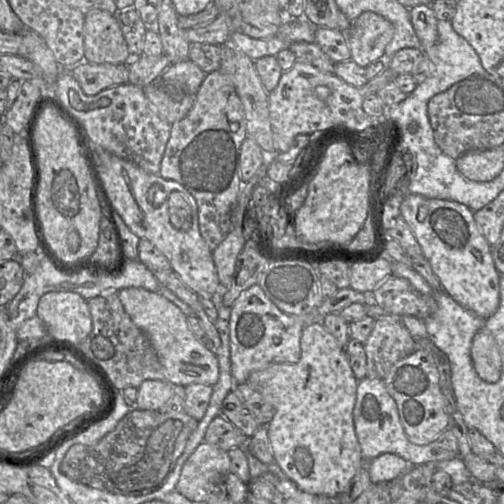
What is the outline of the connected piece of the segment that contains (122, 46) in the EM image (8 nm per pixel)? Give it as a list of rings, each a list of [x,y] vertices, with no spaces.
[[[91,10],[85,14],[84,59],[92,64],[128,64],[130,62],[132,55],[116,15],[103,10]]]

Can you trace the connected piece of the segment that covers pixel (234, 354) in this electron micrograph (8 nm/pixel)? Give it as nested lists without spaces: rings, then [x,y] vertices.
[[[255,284],[243,291],[233,306],[230,315],[230,357],[232,375],[237,383],[246,383],[251,373],[262,370],[274,363],[296,363],[301,358],[301,335],[303,329],[313,323],[323,324],[323,318],[329,313],[339,313],[351,304],[377,305],[373,291],[358,292],[352,288],[339,289],[333,296],[325,297],[322,304],[305,315],[291,315],[280,310],[265,294],[264,290]]]

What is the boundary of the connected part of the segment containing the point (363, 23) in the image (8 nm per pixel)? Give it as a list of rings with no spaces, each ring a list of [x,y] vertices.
[[[366,11],[351,21],[345,35],[350,59],[365,68],[384,58],[385,48],[394,35],[394,26],[383,16]]]

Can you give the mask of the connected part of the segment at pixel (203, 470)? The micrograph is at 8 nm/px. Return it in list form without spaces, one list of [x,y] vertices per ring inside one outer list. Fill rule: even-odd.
[[[202,442],[184,463],[178,491],[194,502],[207,502],[220,480],[230,472],[231,459],[224,451]]]

